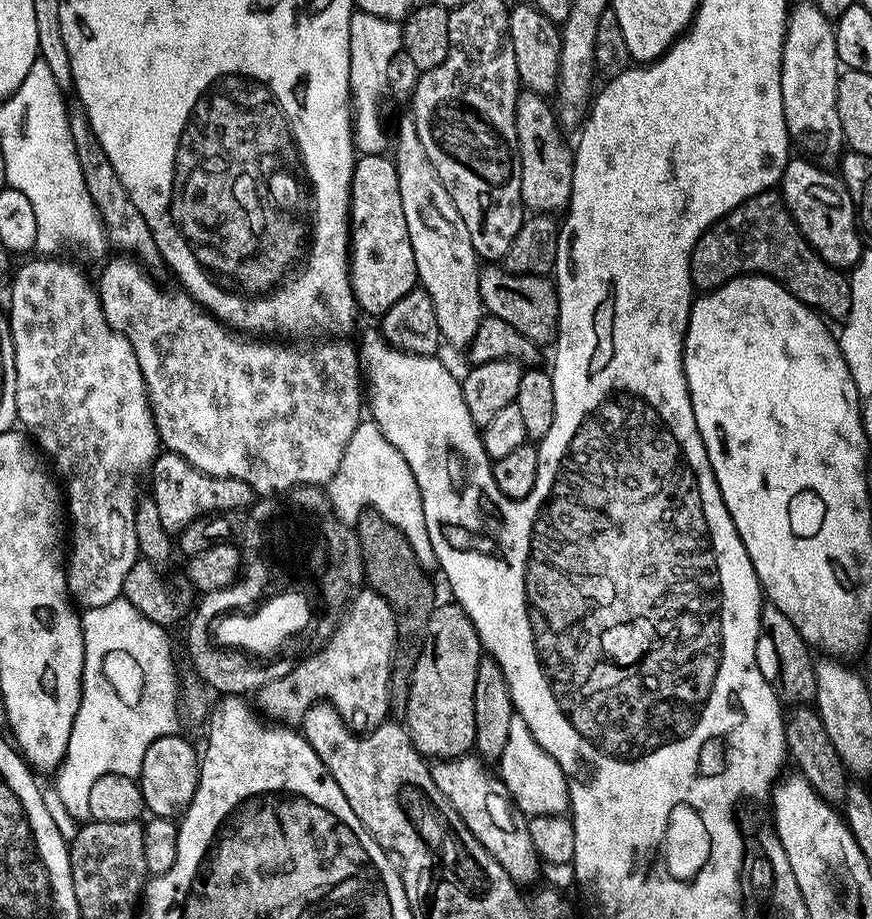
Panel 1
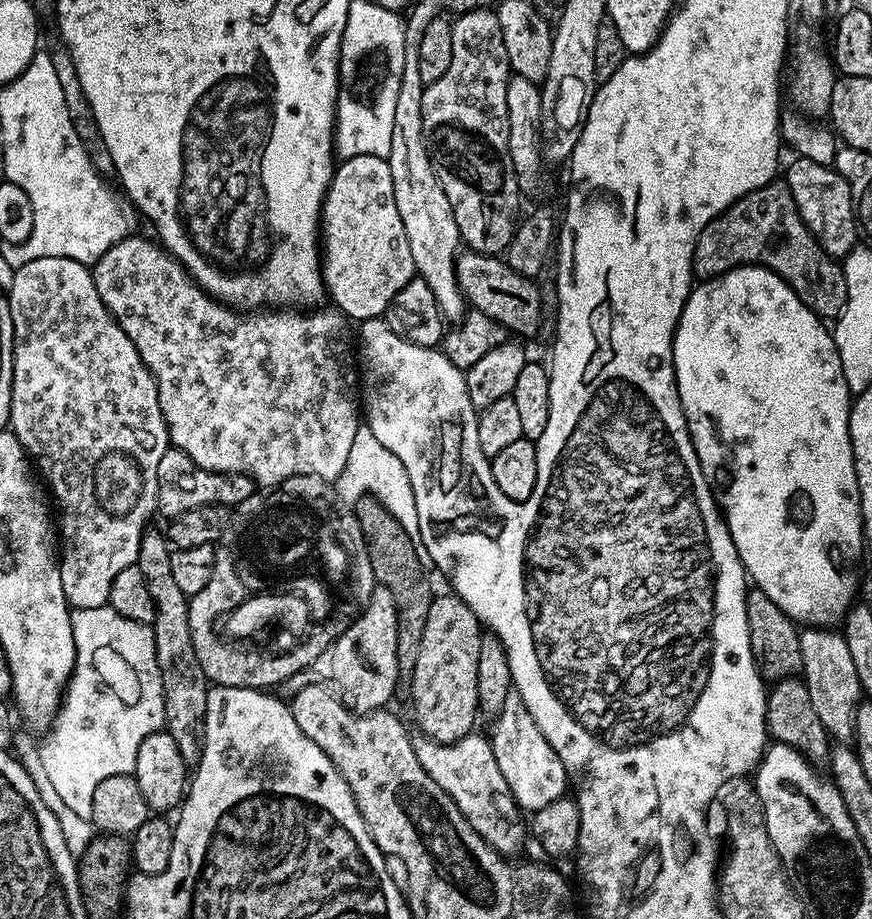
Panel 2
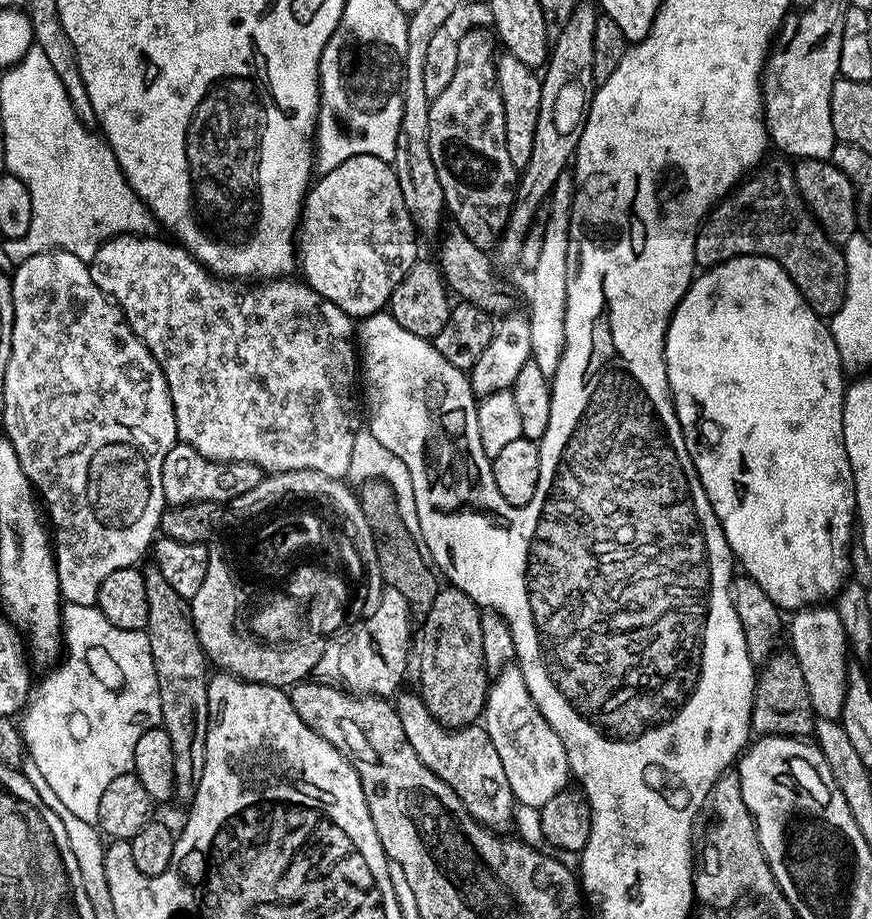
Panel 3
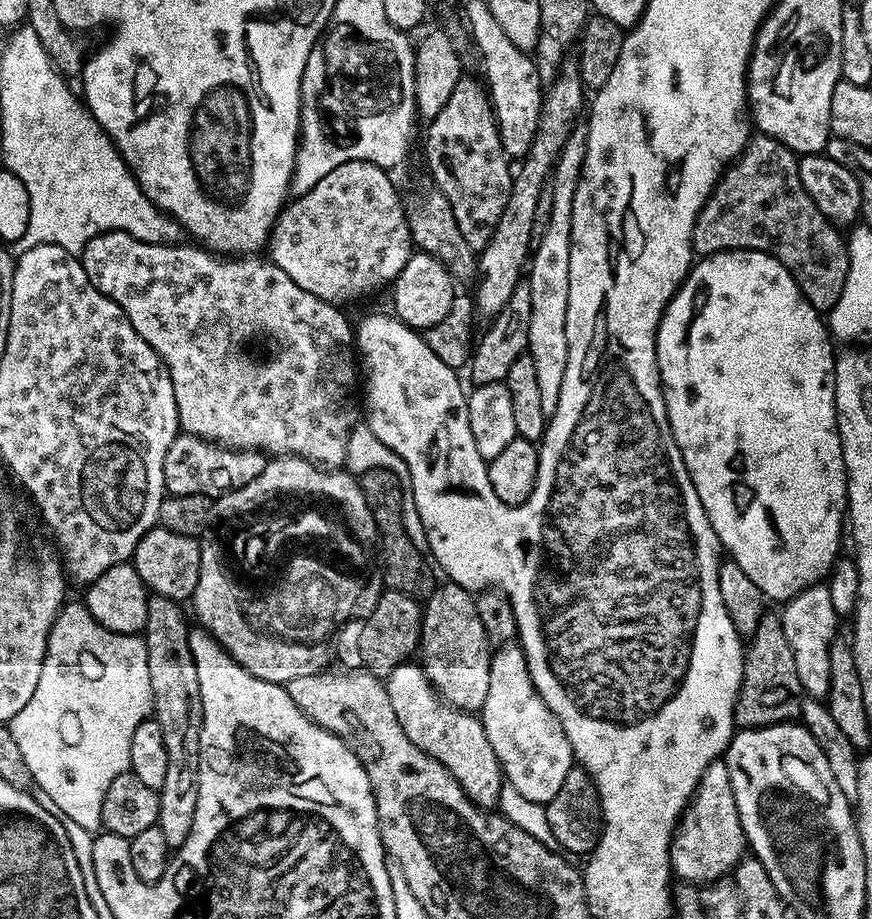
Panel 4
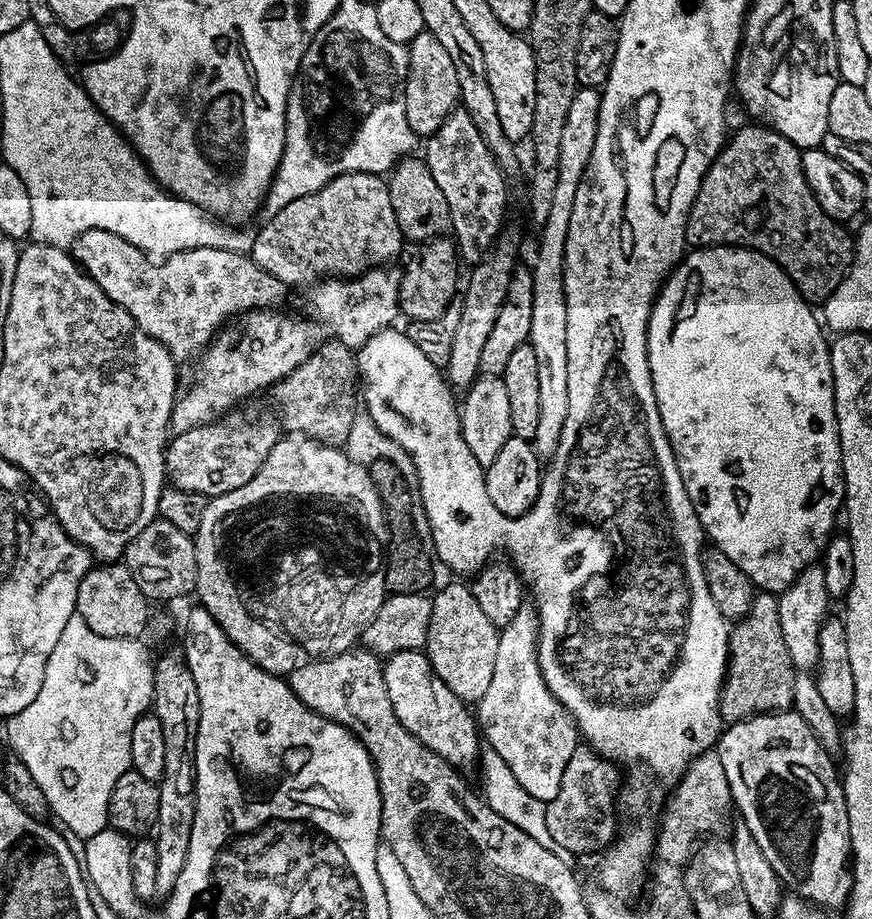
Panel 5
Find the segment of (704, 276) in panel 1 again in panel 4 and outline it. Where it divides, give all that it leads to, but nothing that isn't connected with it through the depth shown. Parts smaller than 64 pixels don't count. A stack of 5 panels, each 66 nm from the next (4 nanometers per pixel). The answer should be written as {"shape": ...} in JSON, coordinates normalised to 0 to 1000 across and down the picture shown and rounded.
{"shape":[[[875,146],[864,147],[805,224],[796,242],[794,272],[803,281],[821,274],[835,274],[838,270],[854,270],[890,279],[892,285],[901,289],[922,324],[936,334],[937,339],[948,342],[961,324],[966,324],[966,311],[970,311],[972,262],[967,256],[963,258],[964,249],[952,243],[947,233],[933,224],[933,215],[924,211],[924,202],[920,202],[920,194],[915,189],[916,180],[914,166],[906,164],[897,155]]]}

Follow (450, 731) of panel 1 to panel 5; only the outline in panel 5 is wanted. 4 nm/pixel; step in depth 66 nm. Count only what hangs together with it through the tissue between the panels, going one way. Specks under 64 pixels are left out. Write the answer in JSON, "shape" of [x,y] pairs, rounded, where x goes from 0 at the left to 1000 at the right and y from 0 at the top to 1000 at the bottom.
{"shape":[[[514,635],[510,640],[501,639],[495,649],[495,663],[493,664],[493,686],[489,708],[493,725],[498,725],[498,733],[525,755],[525,760],[533,766],[541,768],[550,763],[553,755],[562,748],[562,738],[567,738],[567,716],[571,716],[571,694],[573,684],[557,672],[553,659],[548,659],[548,651],[544,651],[540,639],[532,635]]]}

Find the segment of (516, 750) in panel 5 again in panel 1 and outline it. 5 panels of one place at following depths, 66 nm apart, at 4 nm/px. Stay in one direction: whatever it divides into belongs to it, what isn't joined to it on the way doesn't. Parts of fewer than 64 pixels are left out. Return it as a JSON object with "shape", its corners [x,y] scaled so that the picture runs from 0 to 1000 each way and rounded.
{"shape":[[[588,778],[585,786],[580,814],[576,816],[571,835],[571,844],[578,851],[578,859],[602,889],[641,888],[653,882],[651,845],[644,842],[640,829],[635,829],[635,825],[631,825],[631,820],[617,812],[612,799],[608,799],[608,790],[603,790],[594,778]]]}

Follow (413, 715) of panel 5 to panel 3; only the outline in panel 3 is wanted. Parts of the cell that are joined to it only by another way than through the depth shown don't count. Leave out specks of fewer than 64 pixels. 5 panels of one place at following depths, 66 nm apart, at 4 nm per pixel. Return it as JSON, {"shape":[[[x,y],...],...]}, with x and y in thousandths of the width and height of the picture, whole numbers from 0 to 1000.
{"shape":[[[481,752],[462,753],[453,758],[452,769],[456,786],[461,786],[461,794],[466,798],[466,807],[475,812],[475,820],[479,820],[484,830],[525,864],[530,877],[534,877],[548,896],[556,897],[565,905],[581,906],[588,900],[594,876],[585,860],[580,838],[576,838],[571,816],[567,816],[567,807],[562,807],[562,799],[554,790],[513,792],[489,773],[489,764]]]}

